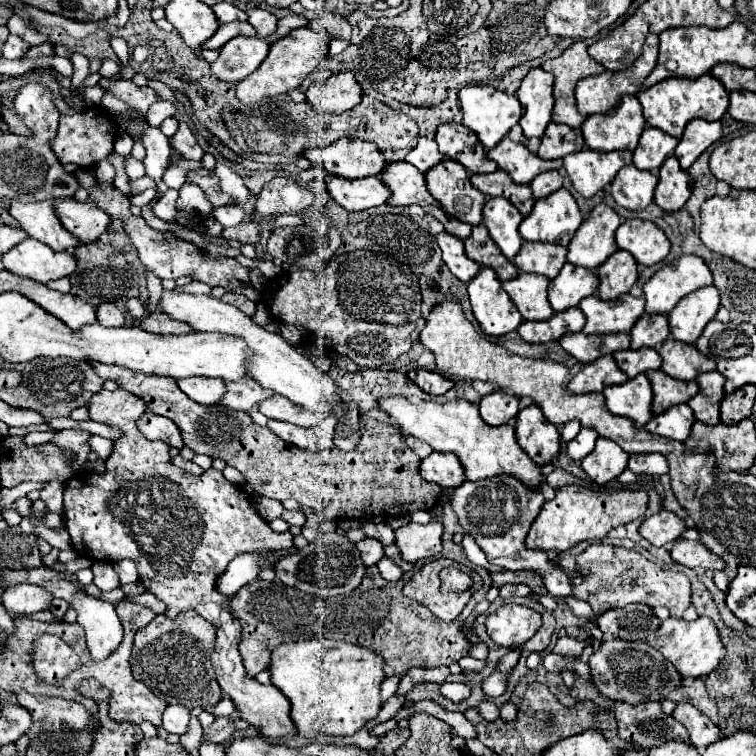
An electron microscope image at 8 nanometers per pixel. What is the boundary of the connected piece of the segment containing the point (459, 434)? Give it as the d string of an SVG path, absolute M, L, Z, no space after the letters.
M386 398L380 400L380 408L396 420L396 424L404 434L412 434L428 442L438 452L454 452L460 458L468 480L482 480L510 474L530 490L538 490L538 486L544 484L544 474L540 472L540 466L534 464L518 446L514 426L510 424L502 424L496 428L488 426L480 418L478 406L474 406L472 402L458 400L446 404L438 402L412 404L406 398Z

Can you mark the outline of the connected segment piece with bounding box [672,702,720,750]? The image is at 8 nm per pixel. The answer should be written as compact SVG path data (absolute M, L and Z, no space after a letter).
M688 702L678 704L672 714L678 716L680 722L686 726L686 730L690 732L690 738L698 750L704 750L706 746L710 746L712 742L716 742L720 738L720 728L708 716L698 712L692 704L688 704Z

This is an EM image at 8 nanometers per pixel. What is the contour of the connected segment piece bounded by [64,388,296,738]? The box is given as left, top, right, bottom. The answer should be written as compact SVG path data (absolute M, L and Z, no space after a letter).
M116 388L114 392L100 390L90 400L90 418L96 422L104 422L108 426L120 426L126 432L124 438L114 442L114 452L106 460L104 474L84 472L84 476L74 476L66 482L64 488L64 518L66 530L70 532L72 546L78 554L98 560L98 562L118 562L122 558L134 560L138 568L140 582L148 592L160 598L166 604L166 616L174 620L178 614L186 610L196 610L200 616L210 620L217 627L214 652L211 656L212 666L218 676L218 684L222 692L234 702L238 718L256 726L264 736L284 738L294 736L296 726L290 720L290 702L276 686L264 686L256 678L250 678L244 670L238 644L242 640L242 626L230 612L232 596L220 594L216 580L224 574L228 562L242 552L256 550L288 550L292 548L294 536L290 532L274 532L270 524L252 508L248 502L248 494L232 482L228 482L222 472L210 468L200 476L192 476L182 468L174 466L168 456L168 446L164 442L152 442L142 436L136 428L136 420L142 412L146 412L146 404L138 400L138 396L130 394L124 388Z

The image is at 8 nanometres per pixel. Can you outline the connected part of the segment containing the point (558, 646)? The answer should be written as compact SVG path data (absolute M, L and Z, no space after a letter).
M564 636L558 639L551 652L555 654L562 654L572 658L580 657L584 646L586 645L587 642L584 643L584 641L578 641L568 636Z

